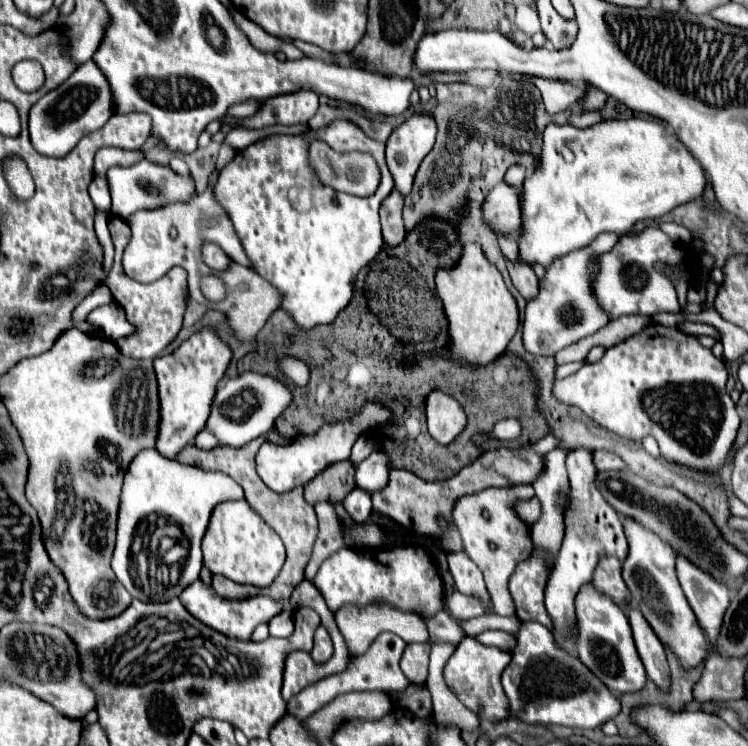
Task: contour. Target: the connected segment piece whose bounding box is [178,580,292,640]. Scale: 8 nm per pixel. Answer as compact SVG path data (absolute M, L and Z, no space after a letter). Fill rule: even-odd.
M196 580L194 584L190 584L178 598L184 604L184 608L188 608L188 612L192 612L192 616L196 616L196 620L200 620L202 624L208 624L212 630L216 630L224 636L232 636L236 640L250 640L250 636L258 624L268 622L270 618L274 618L280 612L292 610L288 600L272 600L268 596L254 596L248 600L224 600L212 588L206 588L202 584L202 580Z

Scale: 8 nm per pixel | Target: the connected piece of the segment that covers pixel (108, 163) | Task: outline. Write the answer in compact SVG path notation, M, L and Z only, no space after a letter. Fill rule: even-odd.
M100 148L96 152L96 160L94 160L94 172L98 176L106 176L108 168L114 166L132 166L138 160L142 160L142 150L122 150L122 148Z

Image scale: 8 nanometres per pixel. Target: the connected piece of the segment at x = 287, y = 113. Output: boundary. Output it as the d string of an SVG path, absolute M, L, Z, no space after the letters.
M298 90L292 94L274 96L264 102L264 106L246 118L236 116L222 116L218 118L220 124L230 128L246 128L246 130L260 130L266 126L294 126L294 124L308 124L308 120L318 110L318 94L312 90Z

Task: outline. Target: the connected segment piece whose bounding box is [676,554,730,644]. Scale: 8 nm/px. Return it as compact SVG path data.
M676 554L676 574L682 590L686 592L688 604L692 606L700 626L708 632L710 642L714 644L722 626L722 616L730 602L726 584L720 584L720 580L712 580L708 572L680 554Z

